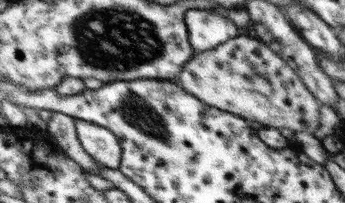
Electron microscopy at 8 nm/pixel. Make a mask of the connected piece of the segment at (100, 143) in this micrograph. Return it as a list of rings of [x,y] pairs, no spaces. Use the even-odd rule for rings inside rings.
[[[76,119],[80,139],[87,152],[105,167],[121,169],[124,157],[122,139],[99,123]]]

